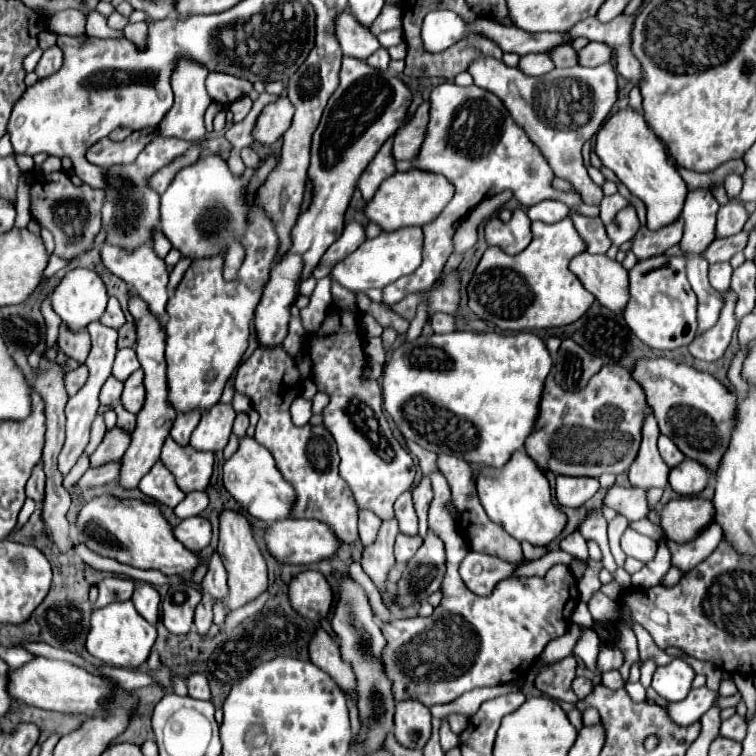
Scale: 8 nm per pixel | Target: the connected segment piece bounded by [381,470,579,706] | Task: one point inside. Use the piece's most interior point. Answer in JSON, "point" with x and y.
{"point":[475,641]}

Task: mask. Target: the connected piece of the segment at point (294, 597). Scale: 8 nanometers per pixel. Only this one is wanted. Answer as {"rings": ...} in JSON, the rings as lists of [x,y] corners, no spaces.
{"rings":[[[307,570],[299,572],[289,582],[289,600],[297,614],[301,614],[307,620],[319,622],[327,616],[331,608],[333,592],[321,572]]]}

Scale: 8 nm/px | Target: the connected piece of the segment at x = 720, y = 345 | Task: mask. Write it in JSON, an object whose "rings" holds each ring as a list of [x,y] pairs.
{"rings":[[[729,288],[727,292],[723,292],[723,308],[721,308],[721,314],[719,314],[719,320],[713,328],[701,332],[699,336],[695,336],[695,340],[687,346],[689,354],[693,354],[697,360],[705,360],[705,362],[713,362],[713,360],[719,360],[731,338],[733,338],[733,332],[737,328],[737,320],[735,320],[735,302],[737,302],[737,294]]]}

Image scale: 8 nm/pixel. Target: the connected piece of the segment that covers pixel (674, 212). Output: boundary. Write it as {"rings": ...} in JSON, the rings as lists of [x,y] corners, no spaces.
{"rings":[[[625,108],[611,116],[597,134],[595,152],[601,158],[603,166],[613,170],[617,178],[631,190],[631,194],[643,200],[643,204],[647,206],[649,230],[669,226],[681,216],[681,208],[687,196],[687,184],[683,182],[675,166],[669,164],[663,144],[653,134],[653,130],[647,126],[645,118],[639,112]]]}

